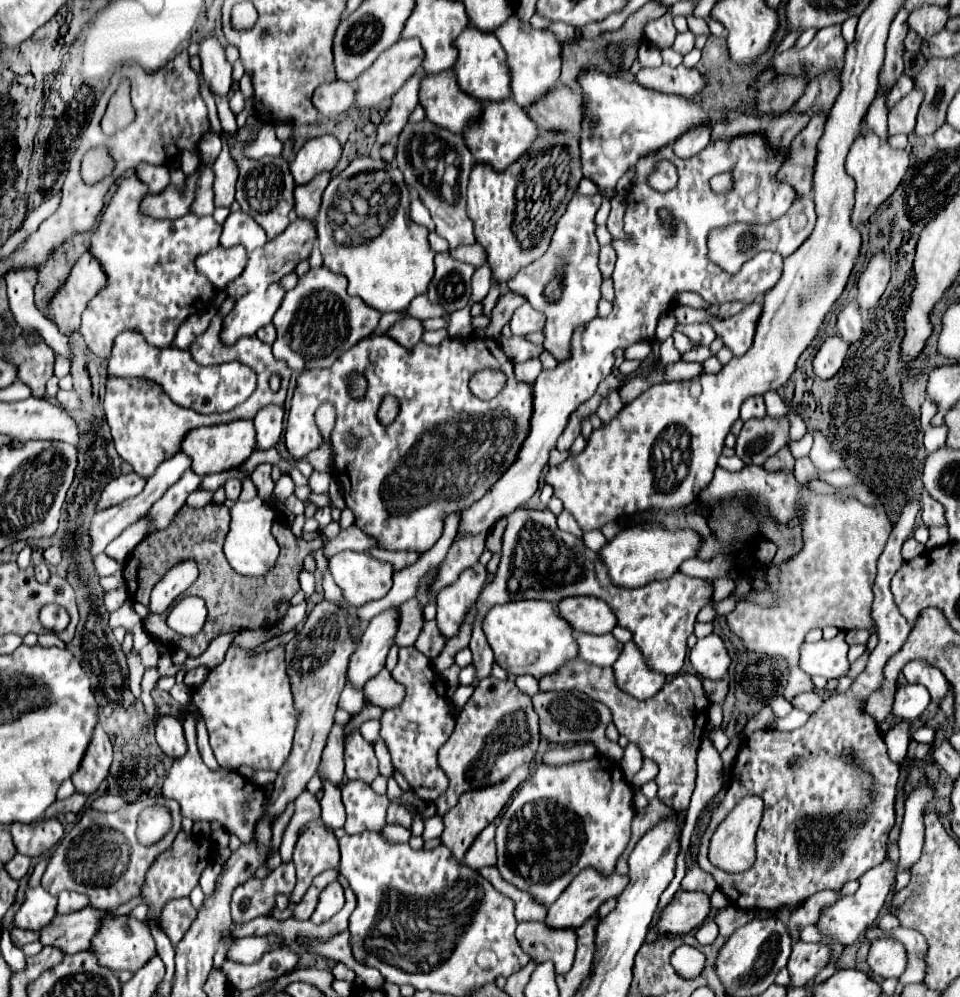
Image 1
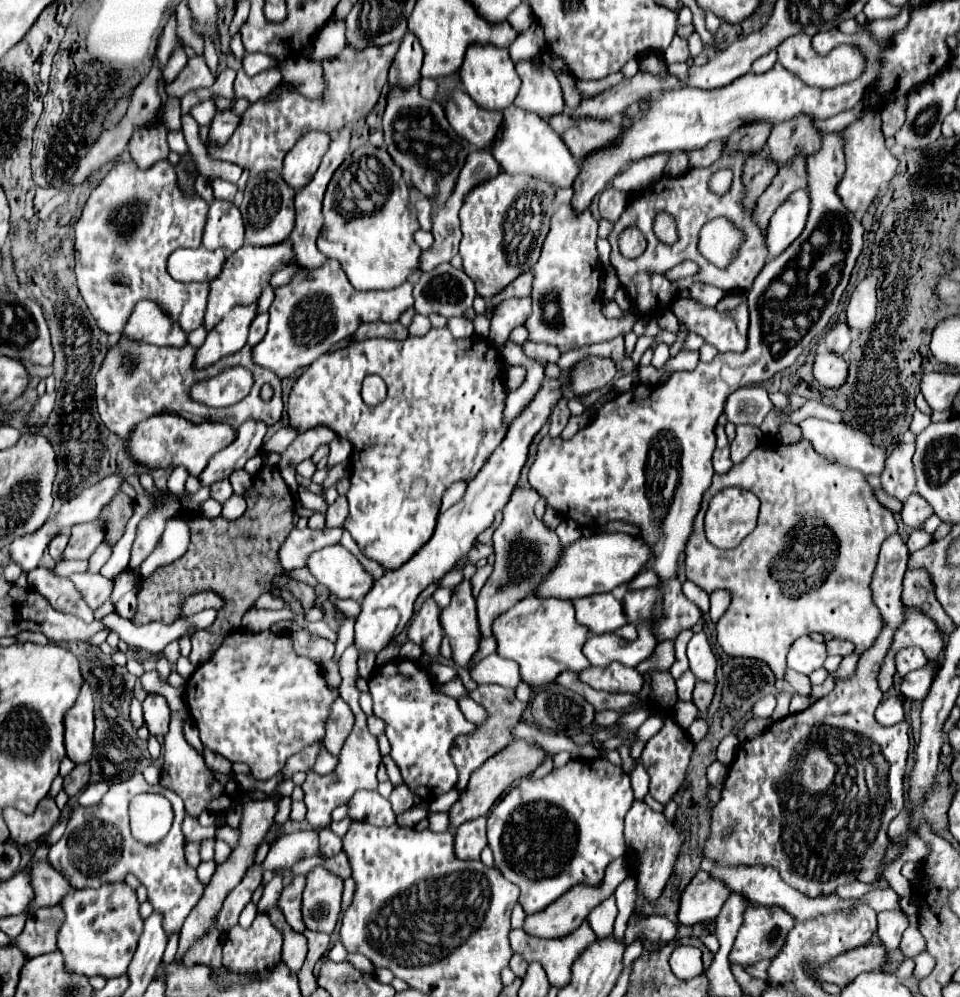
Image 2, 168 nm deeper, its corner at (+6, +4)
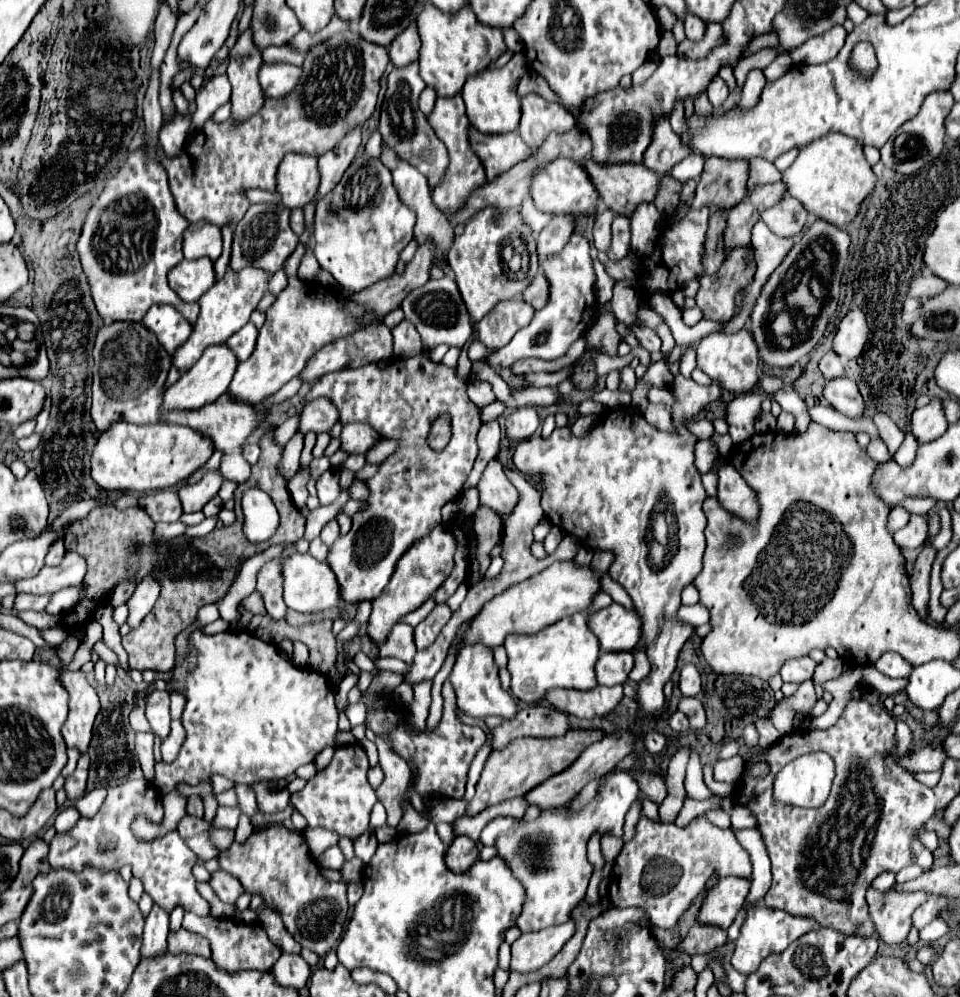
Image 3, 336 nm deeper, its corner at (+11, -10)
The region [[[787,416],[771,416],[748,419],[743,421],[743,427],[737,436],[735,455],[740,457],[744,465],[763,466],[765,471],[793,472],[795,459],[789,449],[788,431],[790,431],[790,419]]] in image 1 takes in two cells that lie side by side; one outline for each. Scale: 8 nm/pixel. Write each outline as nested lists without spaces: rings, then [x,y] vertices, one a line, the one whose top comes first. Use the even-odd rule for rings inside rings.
[[[771,416],[748,419],[737,436],[735,455],[744,465],[764,466],[768,458],[789,446],[790,419],[787,416]]]
[[[786,446],[780,449],[775,456],[768,458],[768,460],[764,462],[763,468],[768,472],[793,472],[794,464],[795,459],[791,456],[789,446]]]

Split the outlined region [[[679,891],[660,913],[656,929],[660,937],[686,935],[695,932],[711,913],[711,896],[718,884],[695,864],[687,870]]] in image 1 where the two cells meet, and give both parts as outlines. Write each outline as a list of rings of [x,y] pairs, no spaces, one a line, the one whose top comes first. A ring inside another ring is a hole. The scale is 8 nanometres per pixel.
[[[697,863],[685,874],[686,876],[682,879],[681,885],[681,889],[684,891],[702,892],[711,897],[718,887],[711,875],[704,872]]]
[[[679,889],[660,913],[656,929],[660,937],[695,932],[711,913],[711,898],[702,892]]]

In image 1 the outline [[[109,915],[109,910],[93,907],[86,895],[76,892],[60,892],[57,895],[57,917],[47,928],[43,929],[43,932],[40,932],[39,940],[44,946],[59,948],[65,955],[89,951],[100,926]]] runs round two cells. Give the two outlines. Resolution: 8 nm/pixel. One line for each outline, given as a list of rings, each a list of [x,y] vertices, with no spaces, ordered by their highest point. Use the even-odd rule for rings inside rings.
[[[60,892],[57,895],[57,914],[65,915],[75,911],[80,911],[90,904],[89,897],[76,892]]]
[[[91,904],[80,911],[57,914],[55,920],[40,932],[39,940],[44,946],[59,948],[65,955],[89,951],[100,926],[109,915],[109,910],[97,909]]]

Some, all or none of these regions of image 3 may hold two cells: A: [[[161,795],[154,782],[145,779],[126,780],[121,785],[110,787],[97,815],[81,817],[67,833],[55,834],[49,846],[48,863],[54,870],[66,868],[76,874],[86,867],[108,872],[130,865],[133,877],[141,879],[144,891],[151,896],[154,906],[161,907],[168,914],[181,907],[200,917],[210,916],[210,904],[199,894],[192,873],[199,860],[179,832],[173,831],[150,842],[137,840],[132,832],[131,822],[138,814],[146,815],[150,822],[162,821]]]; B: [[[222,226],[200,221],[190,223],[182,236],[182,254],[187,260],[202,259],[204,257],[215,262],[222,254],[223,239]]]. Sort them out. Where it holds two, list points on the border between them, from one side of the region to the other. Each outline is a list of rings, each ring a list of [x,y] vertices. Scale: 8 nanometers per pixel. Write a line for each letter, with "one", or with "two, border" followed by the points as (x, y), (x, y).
A: one
B: one

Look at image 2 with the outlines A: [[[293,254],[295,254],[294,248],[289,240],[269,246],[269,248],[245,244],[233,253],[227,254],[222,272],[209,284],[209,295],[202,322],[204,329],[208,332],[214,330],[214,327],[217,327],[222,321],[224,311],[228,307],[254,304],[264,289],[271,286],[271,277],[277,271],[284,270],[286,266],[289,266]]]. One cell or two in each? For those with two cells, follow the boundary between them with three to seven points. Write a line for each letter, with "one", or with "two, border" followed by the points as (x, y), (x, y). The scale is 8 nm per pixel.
A: one

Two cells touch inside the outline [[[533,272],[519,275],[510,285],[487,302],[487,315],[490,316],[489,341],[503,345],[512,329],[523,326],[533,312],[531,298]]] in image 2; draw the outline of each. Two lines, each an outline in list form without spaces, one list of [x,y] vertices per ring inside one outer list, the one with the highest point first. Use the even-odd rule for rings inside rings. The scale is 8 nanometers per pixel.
[[[531,271],[519,275],[514,281],[512,281],[512,283],[510,283],[510,285],[507,285],[505,289],[500,291],[500,293],[487,302],[487,315],[490,316],[491,310],[494,309],[494,306],[496,306],[498,302],[504,301],[504,299],[531,296],[533,281],[534,275]]]
[[[531,296],[512,297],[498,302],[490,314],[489,341],[494,345],[503,345],[512,329],[523,326],[533,312]]]

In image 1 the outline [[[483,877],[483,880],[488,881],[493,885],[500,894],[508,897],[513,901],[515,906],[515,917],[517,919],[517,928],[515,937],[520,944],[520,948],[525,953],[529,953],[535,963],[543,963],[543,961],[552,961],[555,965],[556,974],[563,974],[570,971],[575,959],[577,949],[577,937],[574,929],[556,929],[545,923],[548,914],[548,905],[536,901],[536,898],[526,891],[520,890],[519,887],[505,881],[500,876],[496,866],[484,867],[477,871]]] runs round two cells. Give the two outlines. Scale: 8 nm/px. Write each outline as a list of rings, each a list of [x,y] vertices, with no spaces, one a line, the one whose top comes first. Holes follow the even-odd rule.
[[[496,866],[484,867],[477,872],[483,877],[483,880],[493,885],[493,889],[513,901],[517,922],[545,922],[548,914],[548,905],[543,905],[543,903],[536,901],[536,898],[531,893],[520,890],[516,885],[505,881],[500,876]]]
[[[521,921],[517,922],[515,937],[520,948],[525,953],[529,953],[535,963],[552,961],[556,974],[570,971],[577,949],[577,937],[574,929],[556,929],[548,926],[545,922]]]

